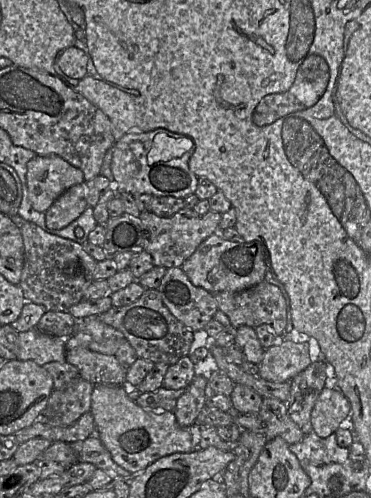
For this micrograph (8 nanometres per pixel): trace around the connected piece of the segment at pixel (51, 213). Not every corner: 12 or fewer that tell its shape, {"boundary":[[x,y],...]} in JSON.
{"boundary":[[86,182],[61,194],[45,213],[60,230],[88,207]]}

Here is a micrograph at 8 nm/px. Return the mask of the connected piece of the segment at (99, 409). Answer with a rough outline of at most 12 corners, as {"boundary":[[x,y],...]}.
{"boundary":[[94,385],[91,413],[112,459],[138,474],[195,451],[171,411]]}

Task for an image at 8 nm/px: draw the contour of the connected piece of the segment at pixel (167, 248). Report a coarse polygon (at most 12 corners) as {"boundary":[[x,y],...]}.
{"boundary":[[187,207],[141,212],[142,249],[154,266],[182,267],[222,214]]}

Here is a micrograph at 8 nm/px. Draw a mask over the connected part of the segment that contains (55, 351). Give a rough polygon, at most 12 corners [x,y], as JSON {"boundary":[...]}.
{"boundary":[[19,333],[16,359],[65,362],[66,339]]}

